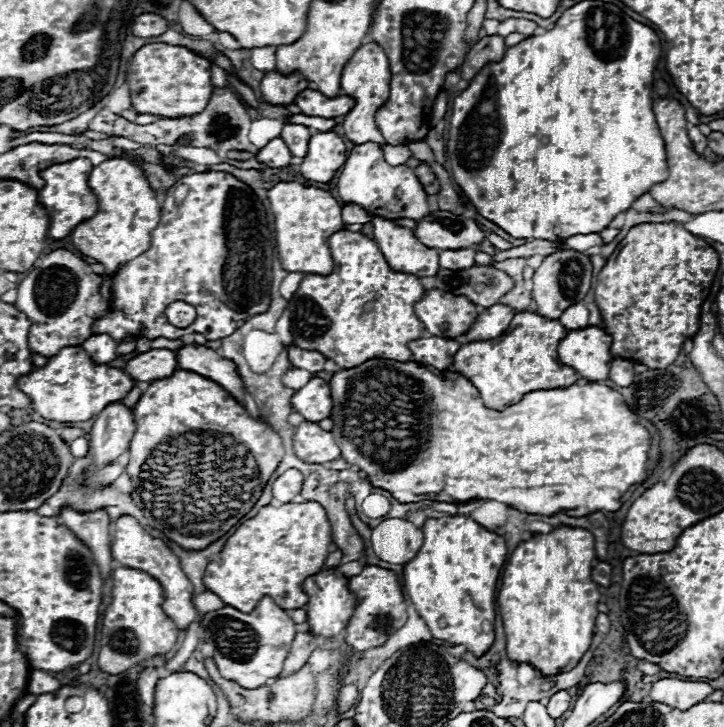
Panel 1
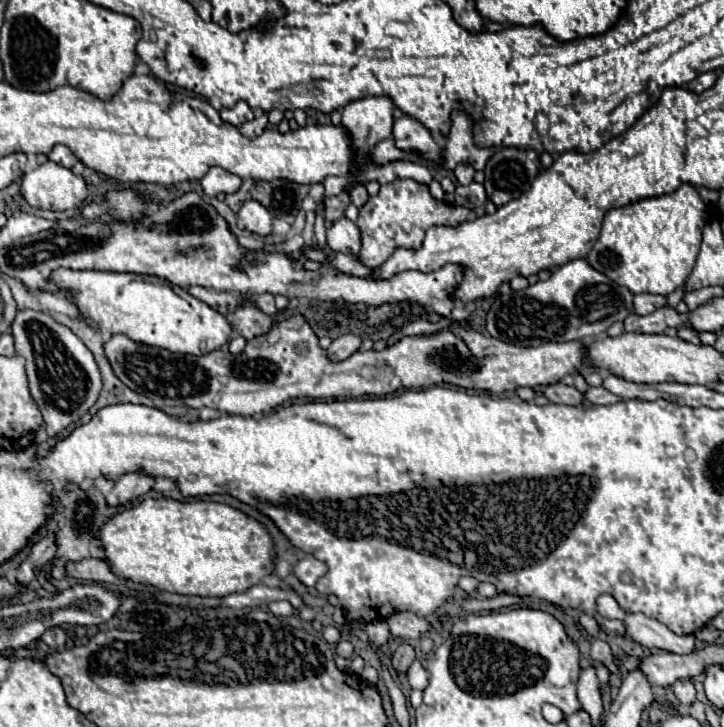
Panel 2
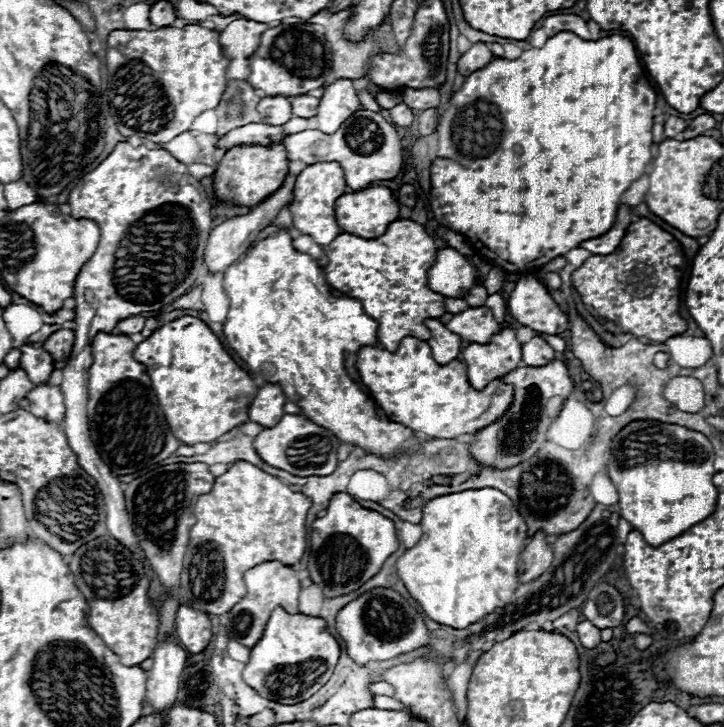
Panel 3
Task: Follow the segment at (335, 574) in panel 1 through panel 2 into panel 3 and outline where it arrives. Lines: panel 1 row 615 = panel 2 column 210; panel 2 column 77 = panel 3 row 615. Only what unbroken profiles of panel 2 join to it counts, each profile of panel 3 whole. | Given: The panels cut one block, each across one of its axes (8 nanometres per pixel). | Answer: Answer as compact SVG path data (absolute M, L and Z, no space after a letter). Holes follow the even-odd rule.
M278 606L272 612L262 638L250 650L250 660L244 666L242 678L260 696L280 704L294 704L310 698L328 682L338 658L340 644L328 632L326 620L304 614L288 614Z

